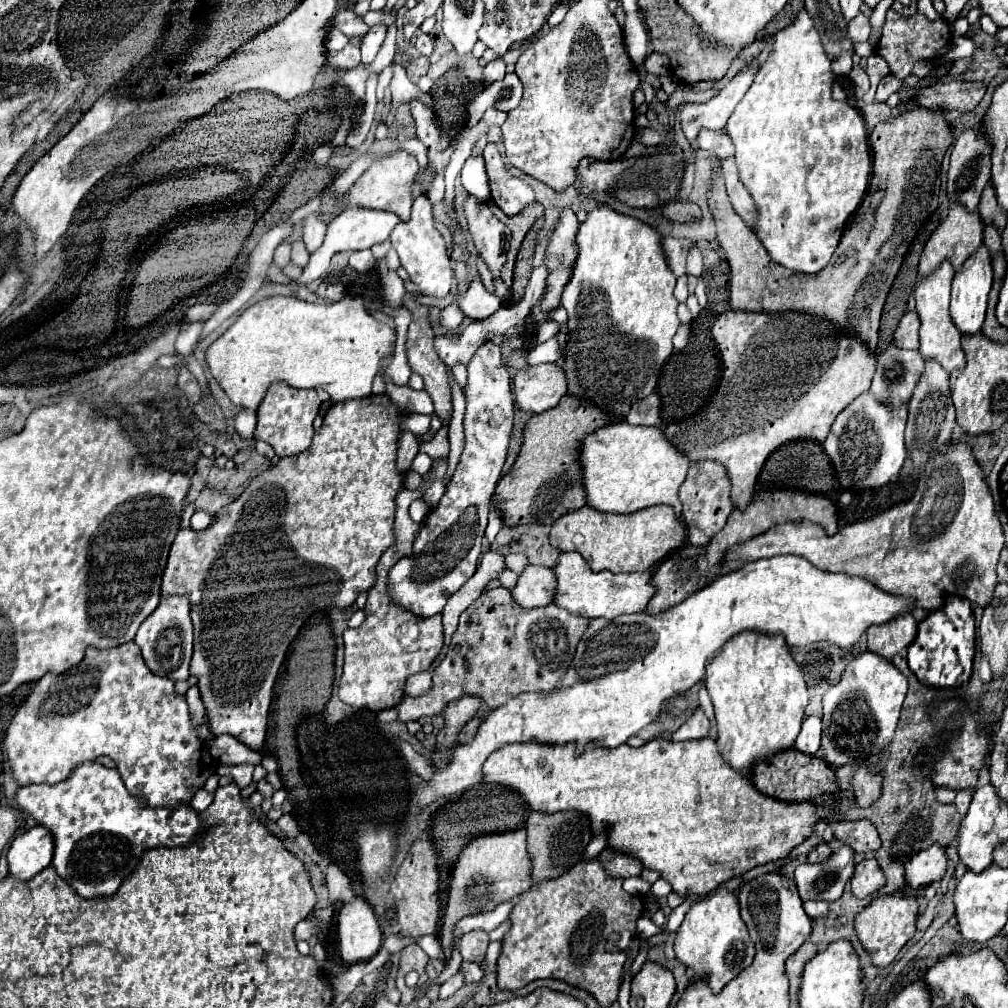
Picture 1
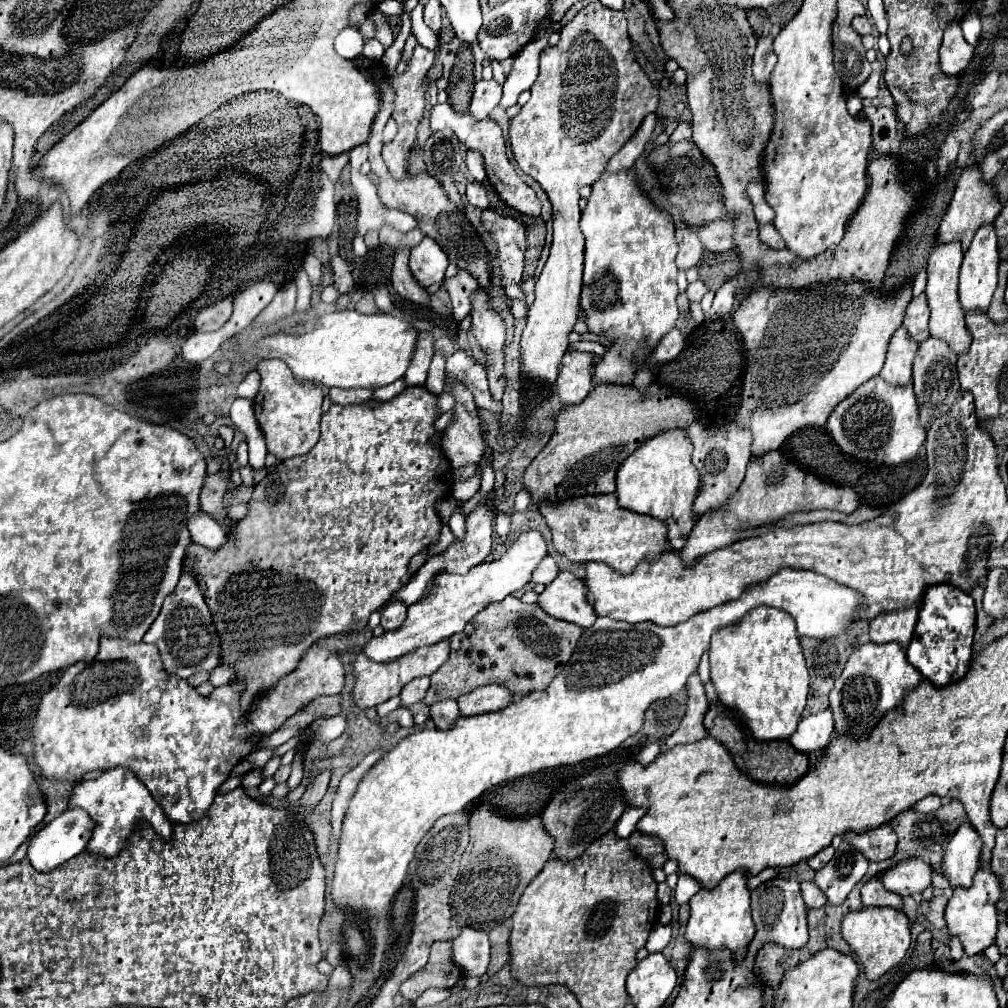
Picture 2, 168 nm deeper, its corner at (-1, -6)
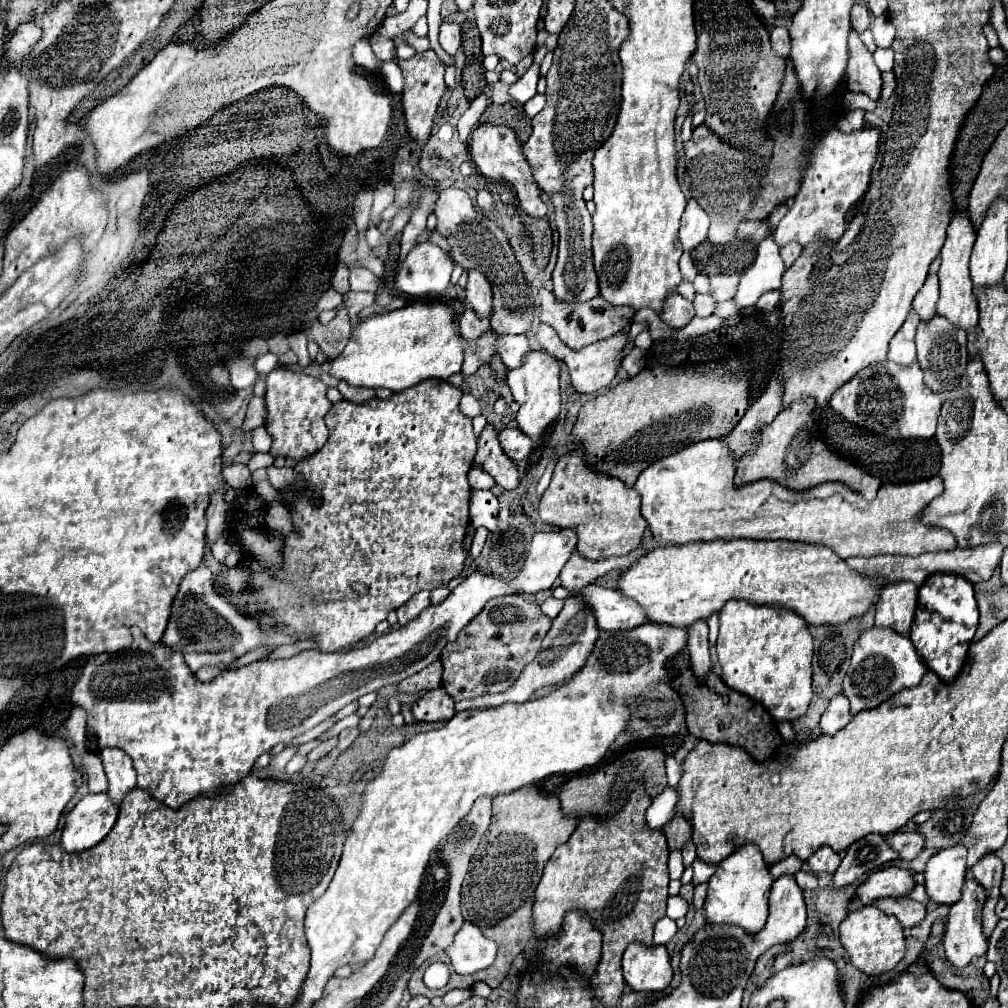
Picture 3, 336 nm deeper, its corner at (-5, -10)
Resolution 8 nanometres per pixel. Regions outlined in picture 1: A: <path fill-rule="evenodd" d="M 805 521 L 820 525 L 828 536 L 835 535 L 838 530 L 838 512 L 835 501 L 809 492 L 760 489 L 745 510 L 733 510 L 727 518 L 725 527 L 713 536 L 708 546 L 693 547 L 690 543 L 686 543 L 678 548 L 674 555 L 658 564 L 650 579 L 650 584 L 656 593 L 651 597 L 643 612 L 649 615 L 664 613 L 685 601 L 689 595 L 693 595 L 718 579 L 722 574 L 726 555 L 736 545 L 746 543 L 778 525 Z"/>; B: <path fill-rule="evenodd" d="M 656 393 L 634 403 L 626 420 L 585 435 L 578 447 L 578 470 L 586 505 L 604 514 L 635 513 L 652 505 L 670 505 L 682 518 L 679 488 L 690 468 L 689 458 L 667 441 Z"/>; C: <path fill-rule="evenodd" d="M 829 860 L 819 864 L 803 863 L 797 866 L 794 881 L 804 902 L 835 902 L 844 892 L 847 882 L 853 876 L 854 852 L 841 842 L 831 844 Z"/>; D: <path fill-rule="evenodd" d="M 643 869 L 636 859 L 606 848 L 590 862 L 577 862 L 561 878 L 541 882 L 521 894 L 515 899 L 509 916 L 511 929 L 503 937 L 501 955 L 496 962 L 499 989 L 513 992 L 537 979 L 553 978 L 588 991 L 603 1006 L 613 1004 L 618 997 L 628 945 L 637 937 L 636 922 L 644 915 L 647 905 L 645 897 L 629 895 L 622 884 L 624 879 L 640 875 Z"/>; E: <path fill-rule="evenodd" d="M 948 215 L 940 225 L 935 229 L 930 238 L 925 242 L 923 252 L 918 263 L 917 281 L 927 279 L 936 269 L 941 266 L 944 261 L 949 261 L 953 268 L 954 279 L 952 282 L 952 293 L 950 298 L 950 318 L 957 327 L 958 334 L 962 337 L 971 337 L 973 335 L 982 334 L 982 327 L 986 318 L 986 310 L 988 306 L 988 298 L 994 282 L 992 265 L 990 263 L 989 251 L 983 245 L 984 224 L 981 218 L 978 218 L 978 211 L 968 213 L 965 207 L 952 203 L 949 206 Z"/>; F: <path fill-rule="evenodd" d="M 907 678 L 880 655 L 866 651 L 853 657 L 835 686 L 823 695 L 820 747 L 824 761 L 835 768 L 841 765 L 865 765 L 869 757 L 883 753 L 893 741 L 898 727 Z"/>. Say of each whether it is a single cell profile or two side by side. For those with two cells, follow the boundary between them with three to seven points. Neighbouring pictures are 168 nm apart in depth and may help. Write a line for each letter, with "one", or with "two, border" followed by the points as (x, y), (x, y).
A: one
B: two, border (625, 420), (629, 423), (656, 425), (661, 428)
C: one
D: two, border (597, 858), (597, 861), (607, 874), (622, 880)
E: two, border (982, 245), (966, 260), (954, 274)
F: one

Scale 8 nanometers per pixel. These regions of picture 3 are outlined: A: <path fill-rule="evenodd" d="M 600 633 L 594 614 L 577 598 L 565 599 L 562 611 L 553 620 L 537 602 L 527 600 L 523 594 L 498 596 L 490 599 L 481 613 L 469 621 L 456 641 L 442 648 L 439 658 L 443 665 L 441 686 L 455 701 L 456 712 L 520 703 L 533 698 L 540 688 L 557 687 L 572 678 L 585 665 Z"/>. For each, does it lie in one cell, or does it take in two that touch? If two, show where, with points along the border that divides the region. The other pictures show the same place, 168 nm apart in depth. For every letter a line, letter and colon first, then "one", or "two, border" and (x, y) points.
A: two, border (553, 620), (535, 656), (508, 688), (473, 698), (461, 698), (455, 702)

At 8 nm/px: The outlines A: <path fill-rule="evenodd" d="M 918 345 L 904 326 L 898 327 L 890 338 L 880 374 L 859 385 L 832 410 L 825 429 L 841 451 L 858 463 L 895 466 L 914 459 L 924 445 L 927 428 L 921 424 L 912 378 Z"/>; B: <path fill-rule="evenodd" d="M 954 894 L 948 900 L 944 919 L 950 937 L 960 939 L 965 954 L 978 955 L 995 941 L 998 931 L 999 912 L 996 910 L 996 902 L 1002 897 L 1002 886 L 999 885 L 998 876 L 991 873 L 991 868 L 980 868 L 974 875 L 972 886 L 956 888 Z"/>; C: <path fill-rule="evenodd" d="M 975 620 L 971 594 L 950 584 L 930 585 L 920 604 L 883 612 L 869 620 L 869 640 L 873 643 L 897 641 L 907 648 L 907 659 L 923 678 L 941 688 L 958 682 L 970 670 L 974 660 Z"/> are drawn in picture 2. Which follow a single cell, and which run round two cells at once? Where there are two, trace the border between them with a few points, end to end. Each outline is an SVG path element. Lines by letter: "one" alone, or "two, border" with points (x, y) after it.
A: two, border (880, 374), (893, 384), (912, 382)
B: one
C: two, border (920, 604), (918, 606), (917, 620), (911, 638), (906, 645), (907, 647)

